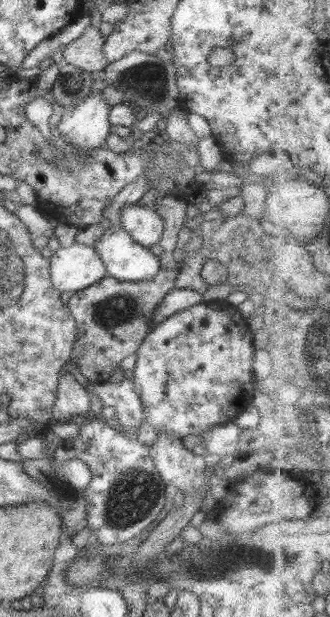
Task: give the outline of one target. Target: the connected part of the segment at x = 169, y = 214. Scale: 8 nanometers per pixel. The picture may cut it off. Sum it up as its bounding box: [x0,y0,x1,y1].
[153,197,187,252]

